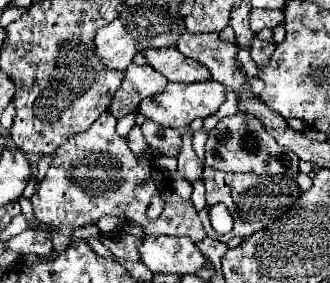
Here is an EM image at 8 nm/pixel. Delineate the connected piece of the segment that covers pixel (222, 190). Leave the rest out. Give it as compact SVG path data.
M205 167L203 181L207 187L207 209L215 203L225 203L235 221L231 235L239 237L249 237L255 231L267 227L273 219L277 219L279 211L291 207L301 193L295 179L273 179L253 173L221 173L211 167Z

